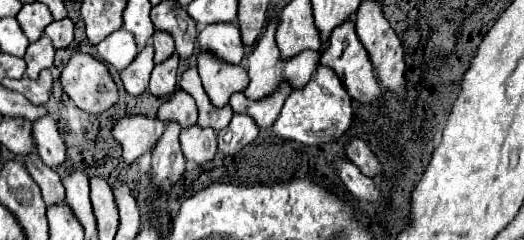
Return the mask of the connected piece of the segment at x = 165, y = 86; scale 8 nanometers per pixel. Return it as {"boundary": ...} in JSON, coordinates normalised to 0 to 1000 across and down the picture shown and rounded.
{"boundary":[[[330,225],[326,250],[315,250],[311,267],[300,267],[288,300],[288,342],[284,342],[284,383],[300,408],[326,400],[334,383],[338,350],[338,275],[342,275],[342,233]]]}

